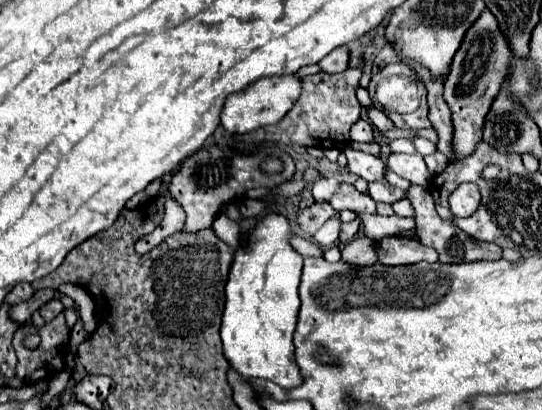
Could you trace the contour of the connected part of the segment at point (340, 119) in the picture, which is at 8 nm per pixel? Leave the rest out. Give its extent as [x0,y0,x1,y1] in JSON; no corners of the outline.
[260,67,362,149]

